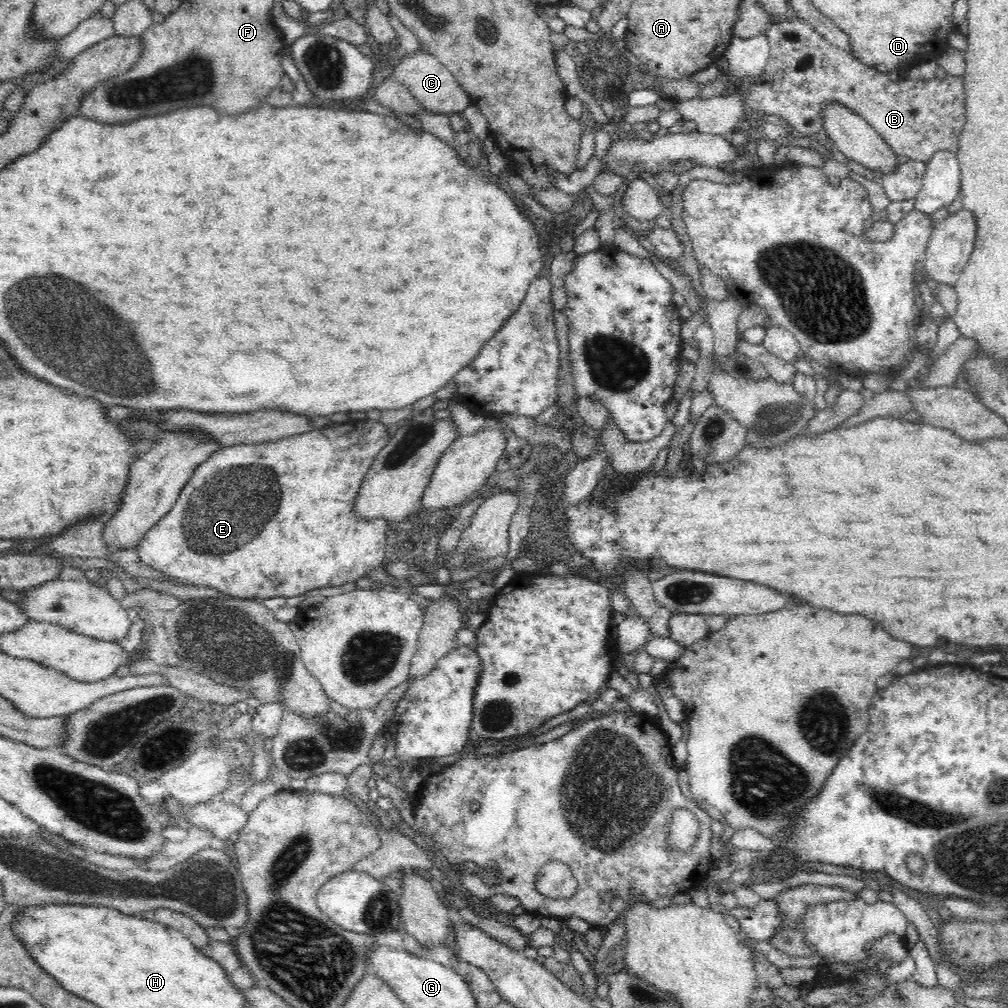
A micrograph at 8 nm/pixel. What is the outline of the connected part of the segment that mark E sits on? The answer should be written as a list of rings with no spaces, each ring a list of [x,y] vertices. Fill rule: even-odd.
[[[366,418],[363,421],[348,421],[346,423],[331,423],[323,428],[298,434],[286,436],[279,440],[257,444],[240,444],[232,447],[222,447],[216,454],[212,454],[206,462],[202,462],[192,478],[182,490],[172,510],[165,514],[148,532],[136,546],[137,556],[140,561],[153,570],[160,571],[181,584],[193,584],[196,586],[210,586],[219,592],[238,599],[249,598],[272,598],[283,596],[292,598],[300,596],[314,588],[327,586],[342,586],[347,582],[356,582],[359,578],[365,577],[370,571],[383,566],[386,554],[386,530],[388,522],[383,518],[370,518],[362,520],[357,518],[353,511],[354,500],[360,492],[362,480],[366,473],[372,468],[376,456],[386,448],[390,437],[388,427],[379,422]]]

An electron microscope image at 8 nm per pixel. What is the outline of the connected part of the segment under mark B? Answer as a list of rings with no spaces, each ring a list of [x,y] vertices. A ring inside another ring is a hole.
[[[800,18],[785,19],[781,24],[772,24],[765,30],[765,38],[770,47],[768,64],[761,72],[760,78],[744,86],[744,101],[752,111],[783,118],[788,122],[788,126],[793,128],[791,133],[800,138],[806,134],[824,132],[823,108],[830,101],[836,101],[866,119],[896,154],[908,156],[909,160],[927,163],[940,150],[956,154],[959,136],[965,124],[966,96],[962,77],[947,75],[944,80],[935,77],[925,82],[906,78],[892,82],[887,74],[870,68],[845,50],[830,44],[824,36],[820,35],[820,32]]]

